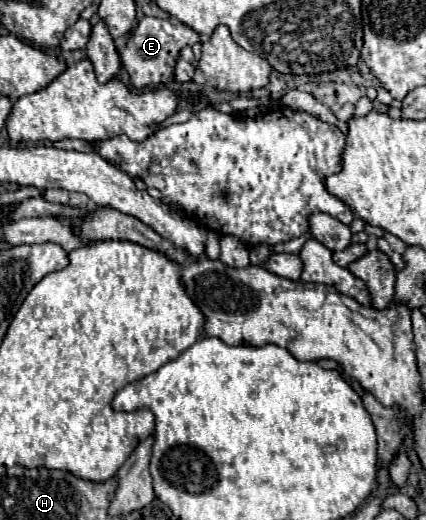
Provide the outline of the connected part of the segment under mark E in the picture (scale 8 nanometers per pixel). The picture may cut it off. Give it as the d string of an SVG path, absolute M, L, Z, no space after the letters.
M143 18L137 28L131 32L131 38L127 40L127 46L119 52L121 62L129 72L131 84L135 88L145 88L149 84L169 84L173 80L173 68L175 60L183 46L193 46L201 40L201 36L193 28L177 26L171 20L159 20L159 18Z

